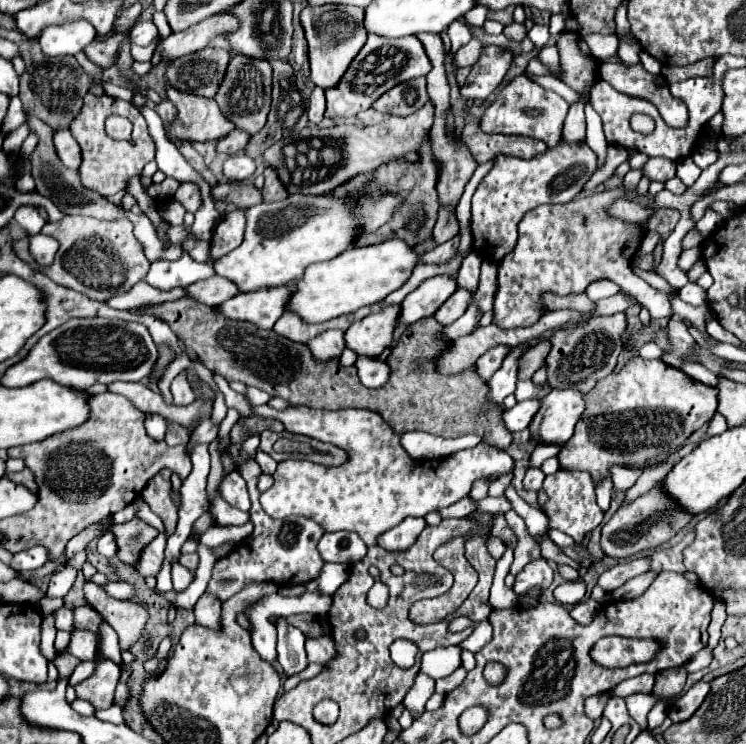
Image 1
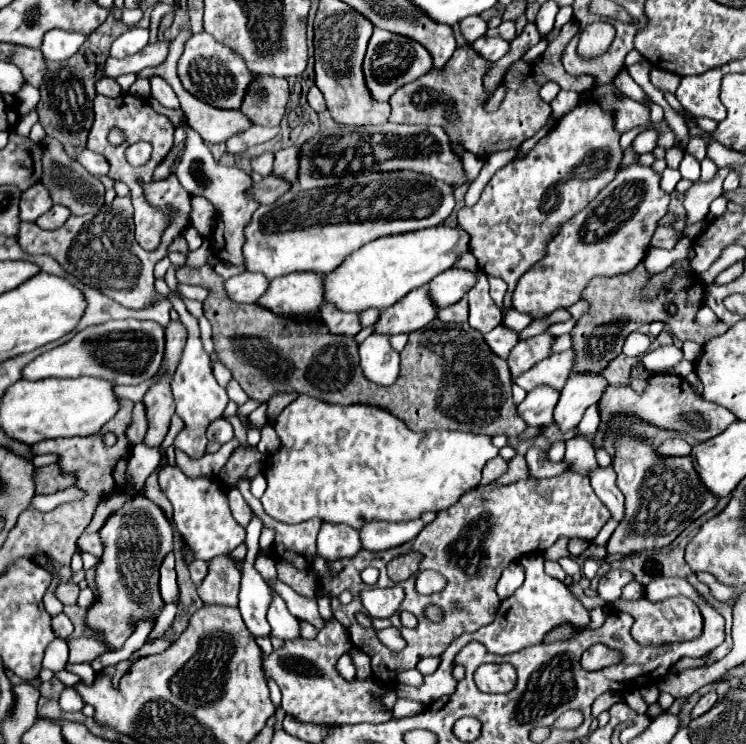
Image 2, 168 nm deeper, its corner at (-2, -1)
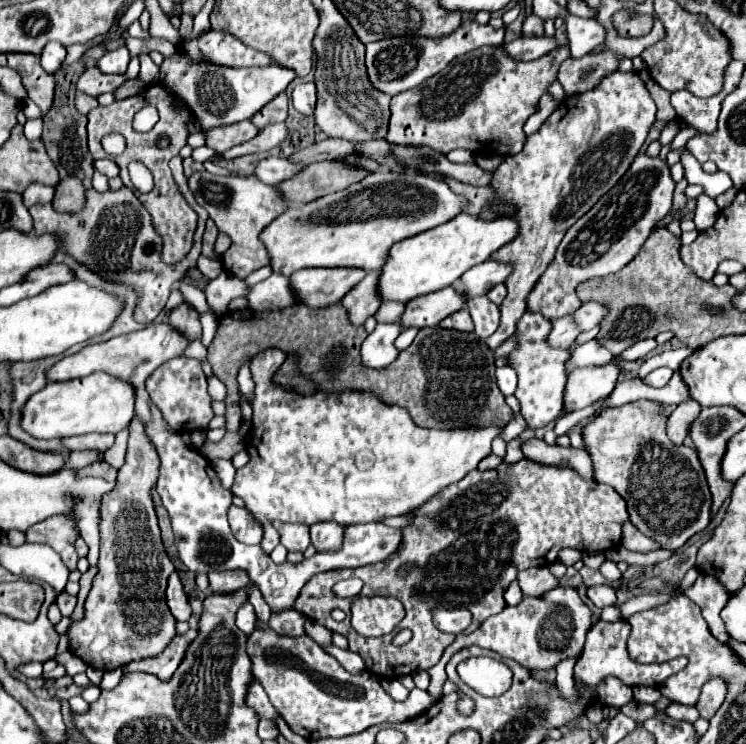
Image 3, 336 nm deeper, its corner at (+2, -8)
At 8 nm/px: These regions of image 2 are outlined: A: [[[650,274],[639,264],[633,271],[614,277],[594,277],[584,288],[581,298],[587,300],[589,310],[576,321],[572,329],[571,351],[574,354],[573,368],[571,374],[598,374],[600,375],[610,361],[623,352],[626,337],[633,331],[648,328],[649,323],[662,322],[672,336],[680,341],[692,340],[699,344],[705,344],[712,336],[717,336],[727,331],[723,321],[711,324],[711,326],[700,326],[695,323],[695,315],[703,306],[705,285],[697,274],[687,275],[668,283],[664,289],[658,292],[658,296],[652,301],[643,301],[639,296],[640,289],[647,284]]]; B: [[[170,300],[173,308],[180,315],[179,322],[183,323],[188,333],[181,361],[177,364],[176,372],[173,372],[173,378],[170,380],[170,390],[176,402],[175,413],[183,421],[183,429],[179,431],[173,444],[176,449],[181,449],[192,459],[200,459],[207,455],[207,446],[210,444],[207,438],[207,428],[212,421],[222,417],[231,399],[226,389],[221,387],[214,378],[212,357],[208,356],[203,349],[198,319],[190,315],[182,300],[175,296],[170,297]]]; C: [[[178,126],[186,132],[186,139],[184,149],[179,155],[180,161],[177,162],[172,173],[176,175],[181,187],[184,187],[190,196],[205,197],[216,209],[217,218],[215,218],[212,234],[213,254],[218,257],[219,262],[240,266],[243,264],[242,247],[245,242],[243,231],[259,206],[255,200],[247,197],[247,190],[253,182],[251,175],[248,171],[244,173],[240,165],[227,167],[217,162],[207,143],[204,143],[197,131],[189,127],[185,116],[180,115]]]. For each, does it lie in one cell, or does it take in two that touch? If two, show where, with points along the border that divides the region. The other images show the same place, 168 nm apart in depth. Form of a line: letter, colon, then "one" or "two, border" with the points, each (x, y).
A: one
B: one
C: one

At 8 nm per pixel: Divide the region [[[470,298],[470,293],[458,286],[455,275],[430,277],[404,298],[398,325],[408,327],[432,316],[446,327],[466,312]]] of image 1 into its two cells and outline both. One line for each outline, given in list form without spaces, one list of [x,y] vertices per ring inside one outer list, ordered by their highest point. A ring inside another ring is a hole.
[[[436,275],[424,280],[401,303],[398,325],[408,327],[418,320],[433,317],[458,288],[455,275]]]
[[[458,288],[440,308],[434,313],[433,318],[441,323],[443,326],[455,322],[456,319],[460,318],[467,309],[467,303],[470,300],[470,293],[467,293],[466,289]]]

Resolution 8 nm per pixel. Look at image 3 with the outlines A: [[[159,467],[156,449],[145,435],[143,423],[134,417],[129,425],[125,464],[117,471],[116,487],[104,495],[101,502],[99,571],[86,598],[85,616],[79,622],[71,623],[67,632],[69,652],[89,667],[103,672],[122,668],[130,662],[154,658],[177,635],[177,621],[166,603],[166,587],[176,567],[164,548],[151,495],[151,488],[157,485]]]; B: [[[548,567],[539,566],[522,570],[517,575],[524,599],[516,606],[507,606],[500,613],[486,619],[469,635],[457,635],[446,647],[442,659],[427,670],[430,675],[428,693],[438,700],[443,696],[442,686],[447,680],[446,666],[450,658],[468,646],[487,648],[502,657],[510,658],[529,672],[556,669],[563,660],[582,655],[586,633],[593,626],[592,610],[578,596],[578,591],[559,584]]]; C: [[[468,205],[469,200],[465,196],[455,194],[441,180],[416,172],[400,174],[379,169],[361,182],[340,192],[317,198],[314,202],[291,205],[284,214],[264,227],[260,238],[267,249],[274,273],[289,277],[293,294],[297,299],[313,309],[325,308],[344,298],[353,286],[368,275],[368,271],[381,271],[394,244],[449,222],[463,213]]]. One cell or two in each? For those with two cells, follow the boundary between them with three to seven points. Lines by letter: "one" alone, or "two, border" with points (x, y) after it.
A: one
B: two, border (559, 584), (556, 584), (540, 595), (524, 596)
C: two, border (367, 271), (353, 266), (317, 266), (302, 267), (288, 276)

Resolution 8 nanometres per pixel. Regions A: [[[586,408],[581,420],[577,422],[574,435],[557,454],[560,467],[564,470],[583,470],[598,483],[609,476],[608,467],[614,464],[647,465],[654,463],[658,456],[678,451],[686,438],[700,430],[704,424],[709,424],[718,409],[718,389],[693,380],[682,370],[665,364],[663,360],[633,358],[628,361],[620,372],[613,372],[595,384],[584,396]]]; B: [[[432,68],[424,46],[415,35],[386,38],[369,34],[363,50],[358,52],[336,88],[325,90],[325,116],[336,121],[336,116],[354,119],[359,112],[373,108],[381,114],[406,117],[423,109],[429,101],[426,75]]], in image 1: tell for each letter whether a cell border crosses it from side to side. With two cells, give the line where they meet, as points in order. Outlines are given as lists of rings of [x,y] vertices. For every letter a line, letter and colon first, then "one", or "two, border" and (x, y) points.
A: one
B: two, border (424, 77), (419, 76), (397, 83), (388, 89), (372, 106)

